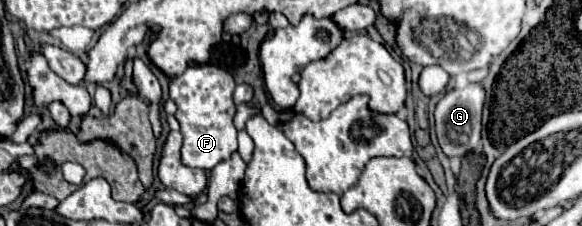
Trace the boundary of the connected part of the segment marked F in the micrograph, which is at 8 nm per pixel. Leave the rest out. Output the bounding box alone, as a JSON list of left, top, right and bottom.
[169,65,237,171]

